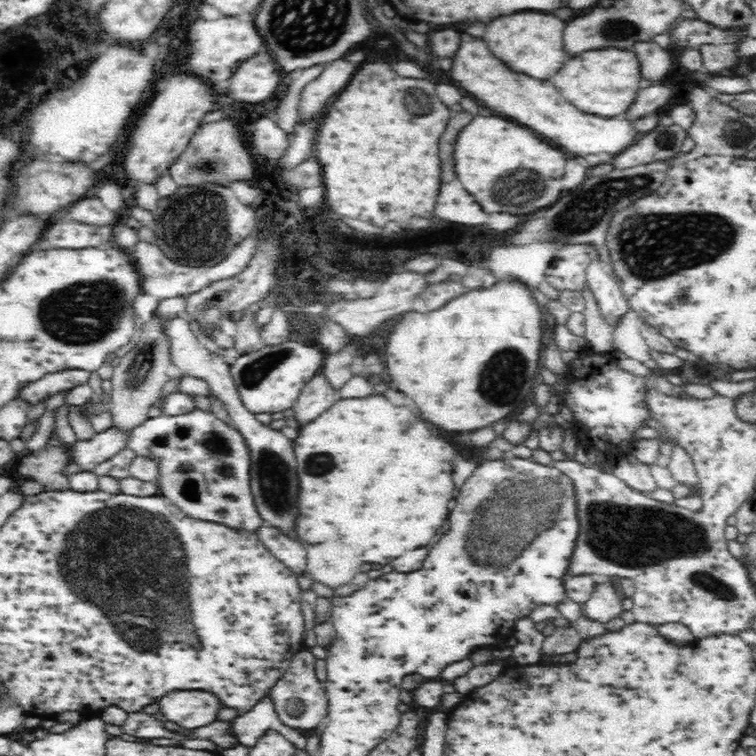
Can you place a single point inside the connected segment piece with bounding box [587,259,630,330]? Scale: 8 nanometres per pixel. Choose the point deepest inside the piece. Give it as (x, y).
(612, 303)

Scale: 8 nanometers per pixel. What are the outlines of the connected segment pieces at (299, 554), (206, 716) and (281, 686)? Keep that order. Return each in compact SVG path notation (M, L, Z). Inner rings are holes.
M268 524L262 525L257 535L270 548L272 554L288 569L292 569L296 576L304 574L304 572L308 574L306 550L298 542L294 542L292 538L282 534L278 528Z
M178 690L174 694L166 694L158 700L160 712L166 720L172 720L174 724L182 728L202 728L217 720L220 710L218 698L214 694L202 694L200 690L194 694L192 690Z
M309 650L297 652L290 668L276 681L268 694L283 725L309 734L316 731L316 726L327 716L329 707L324 684L317 677L316 664L317 658Z

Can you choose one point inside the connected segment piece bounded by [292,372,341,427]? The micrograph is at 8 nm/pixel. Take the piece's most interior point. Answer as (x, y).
(318, 395)

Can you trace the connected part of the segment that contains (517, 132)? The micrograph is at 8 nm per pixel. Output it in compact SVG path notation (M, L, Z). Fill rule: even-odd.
M476 116L464 126L456 140L454 162L462 186L488 214L504 212L518 216L526 212L526 206L538 210L550 206L550 202L558 202L563 194L560 174L565 173L566 156L534 136L532 130L514 126L502 118ZM526 194L530 194L534 202L526 204Z

